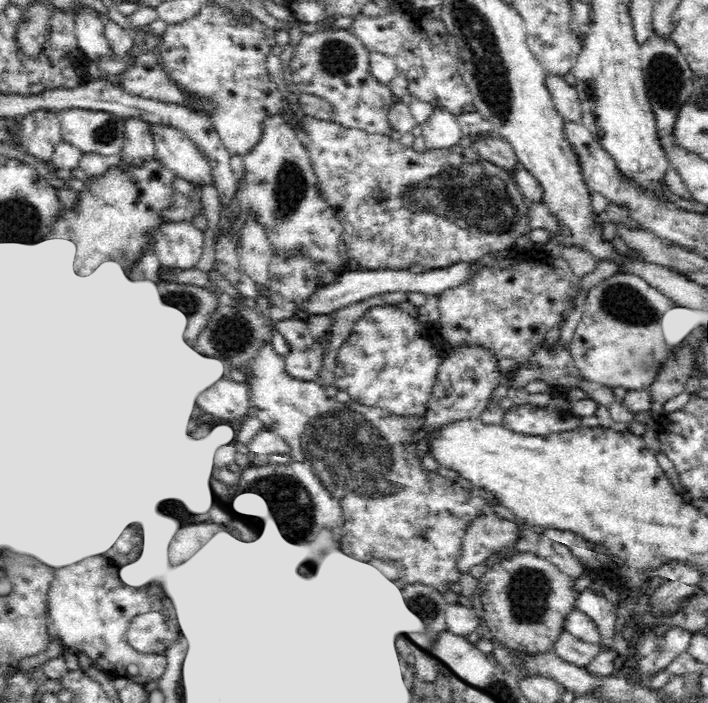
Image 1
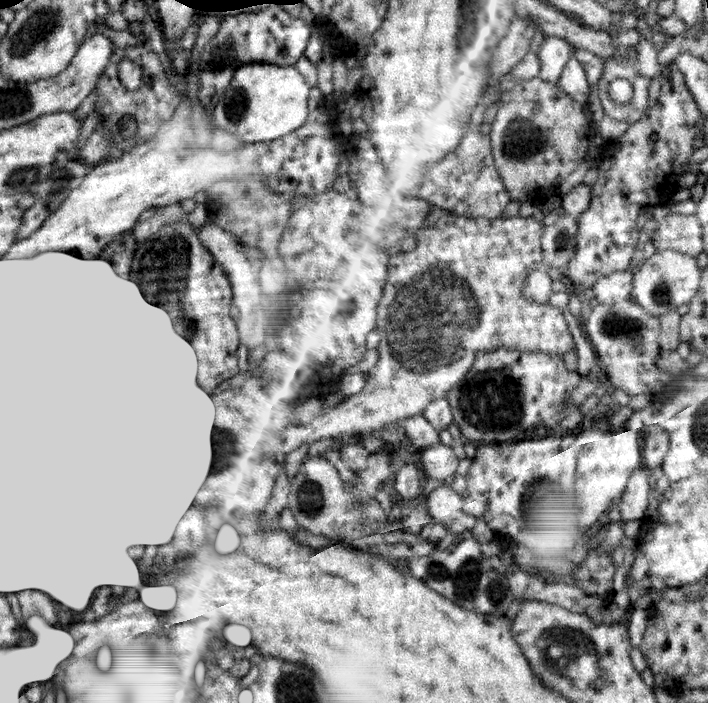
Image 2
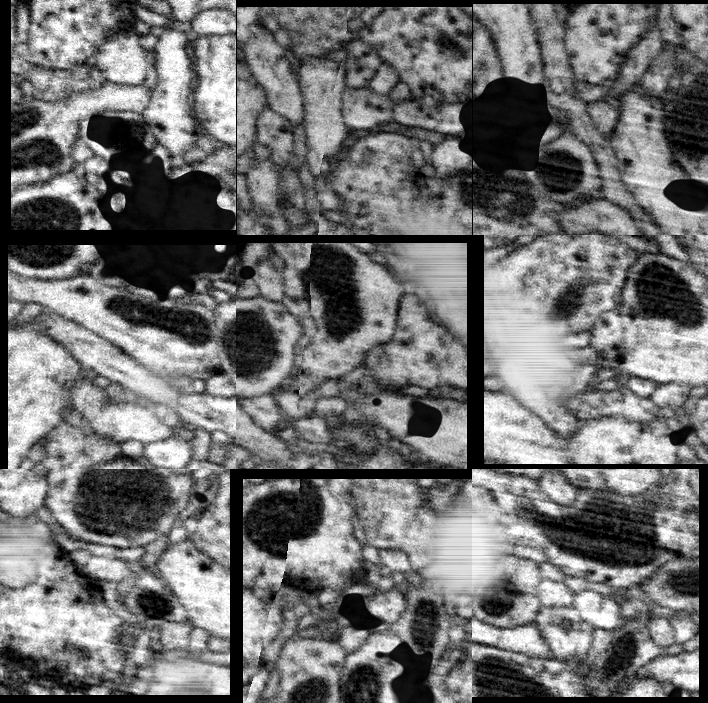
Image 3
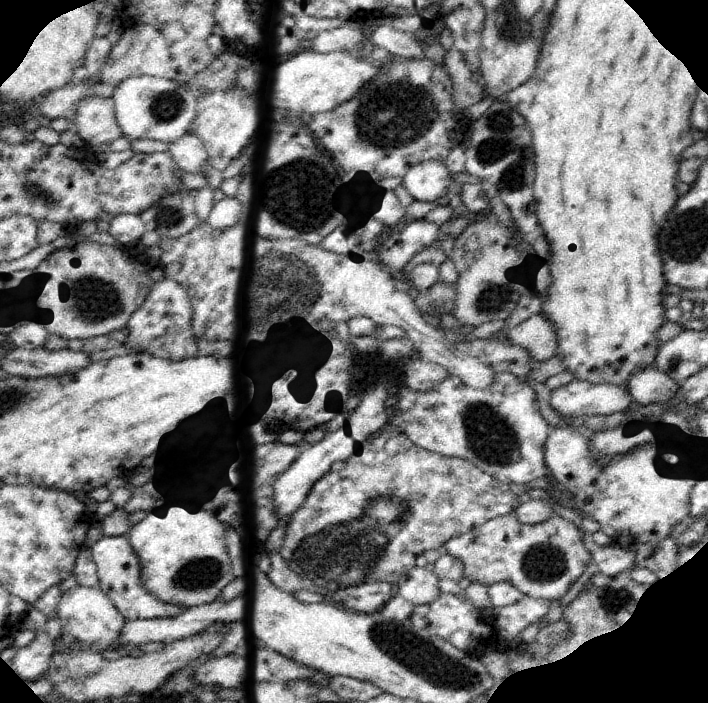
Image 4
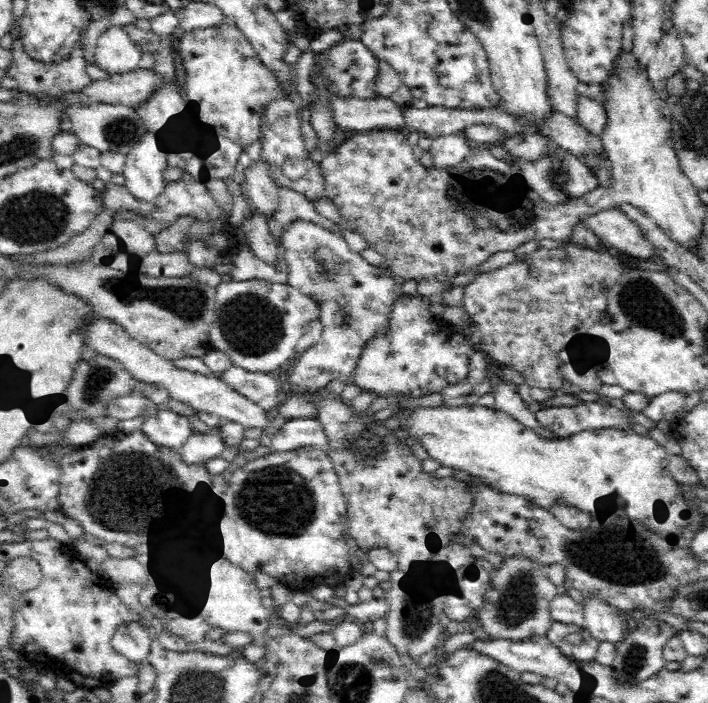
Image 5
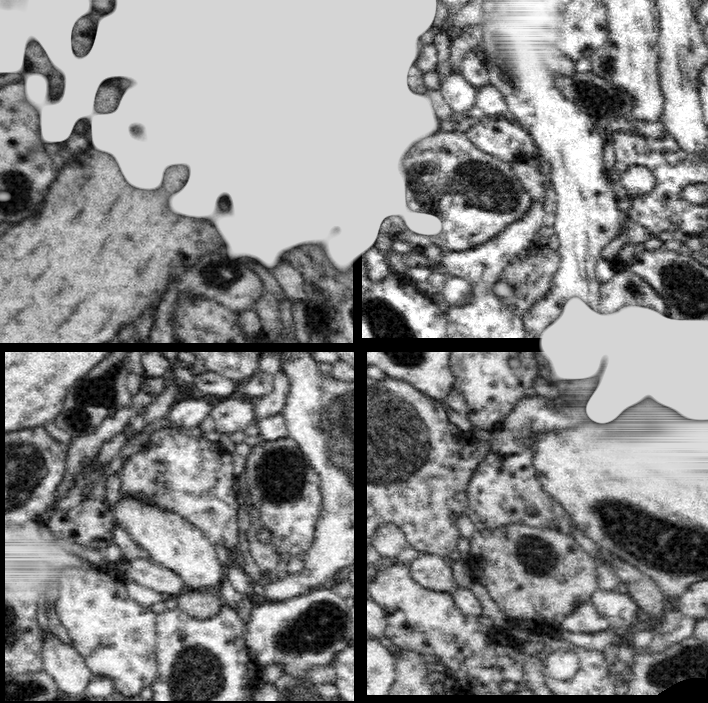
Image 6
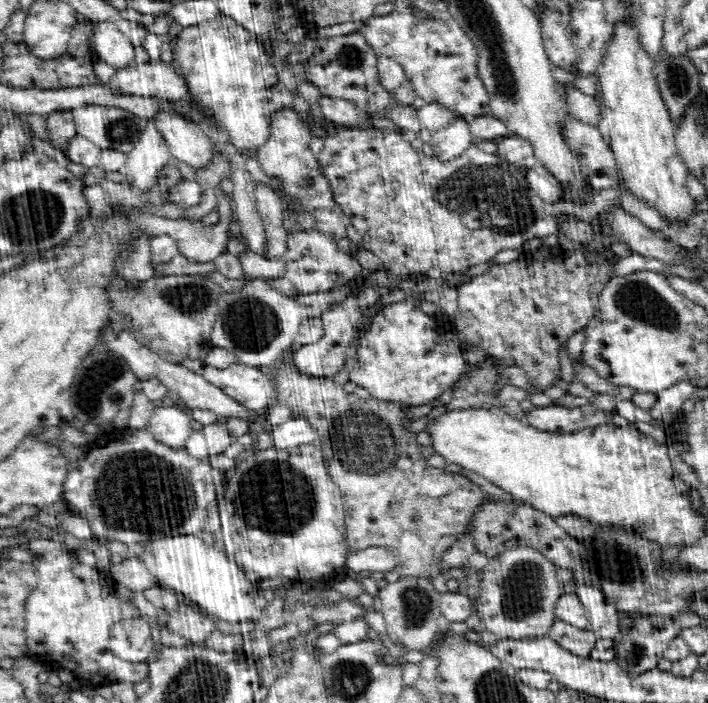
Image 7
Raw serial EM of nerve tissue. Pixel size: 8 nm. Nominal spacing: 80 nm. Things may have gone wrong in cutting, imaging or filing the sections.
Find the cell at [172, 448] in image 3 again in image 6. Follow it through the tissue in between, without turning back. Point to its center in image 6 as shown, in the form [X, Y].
[188, 414]

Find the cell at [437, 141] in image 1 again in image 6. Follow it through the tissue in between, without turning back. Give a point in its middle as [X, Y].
[461, 96]

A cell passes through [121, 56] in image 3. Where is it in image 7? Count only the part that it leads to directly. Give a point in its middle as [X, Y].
[112, 47]

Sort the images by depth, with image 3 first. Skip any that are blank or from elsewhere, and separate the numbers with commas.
3, 5, 7, 1, 4, 2, 6

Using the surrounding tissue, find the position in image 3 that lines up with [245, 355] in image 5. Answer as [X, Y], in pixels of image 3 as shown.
[238, 373]

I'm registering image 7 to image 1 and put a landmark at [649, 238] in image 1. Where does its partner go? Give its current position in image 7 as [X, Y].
[661, 238]

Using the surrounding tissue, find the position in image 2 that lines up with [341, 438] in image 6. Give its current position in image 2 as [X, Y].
[436, 349]

